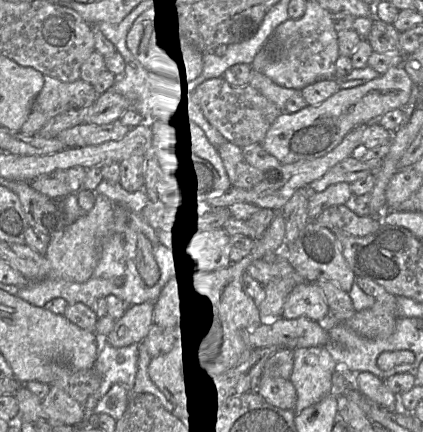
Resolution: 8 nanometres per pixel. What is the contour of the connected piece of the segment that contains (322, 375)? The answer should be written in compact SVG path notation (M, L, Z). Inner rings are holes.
M325 347L296 348L293 350L293 356L294 366L289 380L297 392L295 406L295 412L297 414L331 394L332 375L338 371L338 364Z

